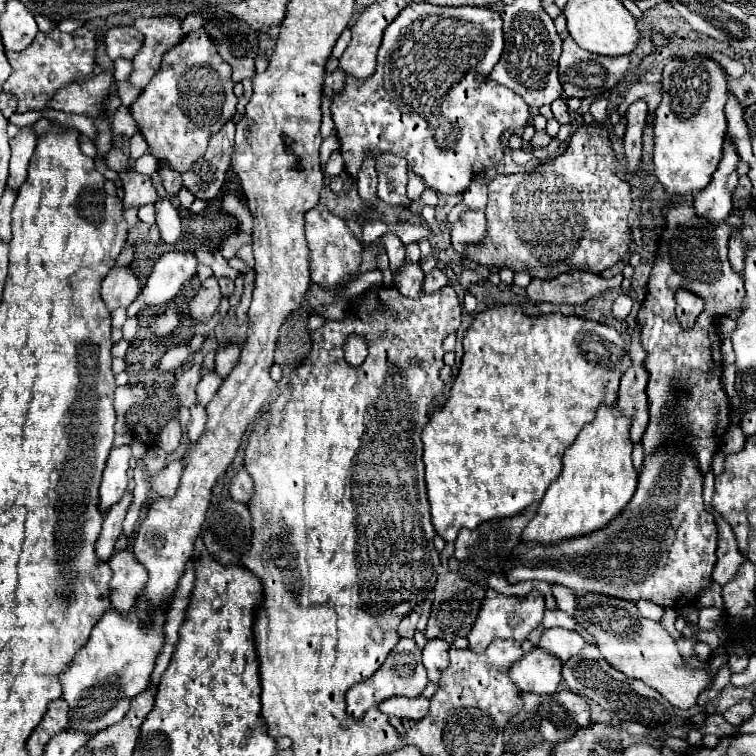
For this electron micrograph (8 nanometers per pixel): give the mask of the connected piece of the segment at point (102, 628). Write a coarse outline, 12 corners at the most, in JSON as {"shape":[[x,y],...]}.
{"shape":[[172,600],[110,608],[60,682],[72,730],[120,722],[148,688]]}

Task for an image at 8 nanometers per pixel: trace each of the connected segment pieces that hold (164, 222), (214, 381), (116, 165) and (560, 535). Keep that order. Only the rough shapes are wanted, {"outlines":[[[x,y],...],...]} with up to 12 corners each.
{"outlines":[[[168,198],[156,200],[156,224],[174,244],[180,236],[180,212]],[[212,370],[202,376],[196,386],[196,396],[206,406],[218,388],[222,378]],[[118,148],[106,154],[106,166],[114,172],[126,168]],[[602,406],[520,542],[606,528],[636,492],[630,420]]]}

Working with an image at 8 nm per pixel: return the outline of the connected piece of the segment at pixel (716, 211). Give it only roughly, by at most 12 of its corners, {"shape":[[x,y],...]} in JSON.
{"shape":[[726,140],[712,182],[694,196],[698,216],[732,212],[740,158]]}

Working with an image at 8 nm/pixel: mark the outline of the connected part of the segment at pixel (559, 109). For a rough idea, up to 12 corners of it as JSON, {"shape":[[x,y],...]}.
{"shape":[[560,96],[550,104],[560,124],[570,122],[566,98]]}

